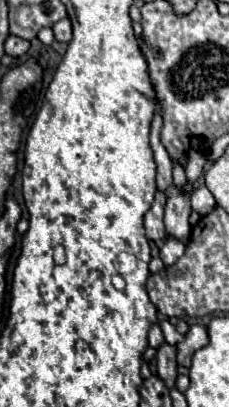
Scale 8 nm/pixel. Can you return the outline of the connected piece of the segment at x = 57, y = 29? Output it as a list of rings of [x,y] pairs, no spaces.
[[[68,18],[56,22],[52,26],[52,30],[54,30],[54,36],[56,36],[58,42],[70,42],[70,38],[72,38],[72,26],[70,26],[70,20]]]

